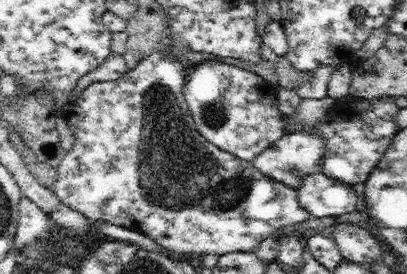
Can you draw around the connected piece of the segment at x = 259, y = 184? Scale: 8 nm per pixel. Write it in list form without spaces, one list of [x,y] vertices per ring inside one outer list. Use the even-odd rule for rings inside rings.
[[[152,52],[140,61],[134,69],[127,70],[121,79],[94,81],[78,98],[72,99],[62,115],[66,119],[69,129],[74,133],[75,145],[65,154],[57,168],[57,180],[52,185],[56,197],[72,209],[83,213],[94,224],[98,220],[104,220],[113,223],[113,225],[130,229],[130,231],[142,233],[144,236],[152,238],[160,247],[166,248],[176,255],[180,253],[200,253],[203,255],[211,253],[221,256],[237,251],[252,252],[261,241],[276,236],[280,229],[286,225],[297,225],[302,221],[307,221],[310,214],[300,206],[298,196],[296,196],[296,188],[280,183],[264,175],[252,163],[220,150],[219,147],[210,143],[198,132],[198,127],[192,118],[192,113],[183,93],[184,82],[186,81],[185,74],[186,69],[182,66],[182,62],[172,57],[171,54]],[[210,171],[216,171],[216,187],[212,187],[212,185],[204,187],[204,181],[200,181],[200,179],[210,179]],[[208,197],[214,197],[212,201],[220,201],[220,197],[226,201],[224,203],[208,203],[206,201]]]

